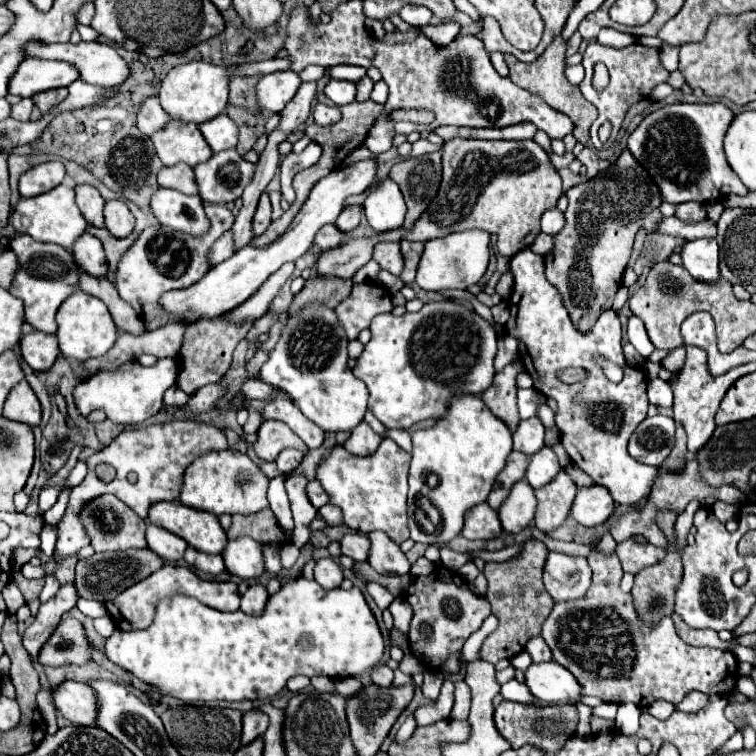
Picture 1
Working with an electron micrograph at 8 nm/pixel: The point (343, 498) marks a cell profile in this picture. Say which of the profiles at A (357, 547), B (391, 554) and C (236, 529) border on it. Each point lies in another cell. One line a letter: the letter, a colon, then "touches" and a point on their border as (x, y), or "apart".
A: touches (358, 531)
B: touches (387, 535)
C: apart

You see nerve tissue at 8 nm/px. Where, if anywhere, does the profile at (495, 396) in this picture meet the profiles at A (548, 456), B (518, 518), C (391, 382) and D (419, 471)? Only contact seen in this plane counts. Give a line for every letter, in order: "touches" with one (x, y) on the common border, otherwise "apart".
A: apart
B: apart
C: touches (490, 385)
D: touches (494, 414)

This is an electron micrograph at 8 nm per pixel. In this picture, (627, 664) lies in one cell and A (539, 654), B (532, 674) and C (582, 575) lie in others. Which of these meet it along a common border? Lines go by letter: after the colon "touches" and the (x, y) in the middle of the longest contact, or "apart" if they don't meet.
A: touches (548, 646)
B: touches (571, 673)
C: touches (588, 587)

